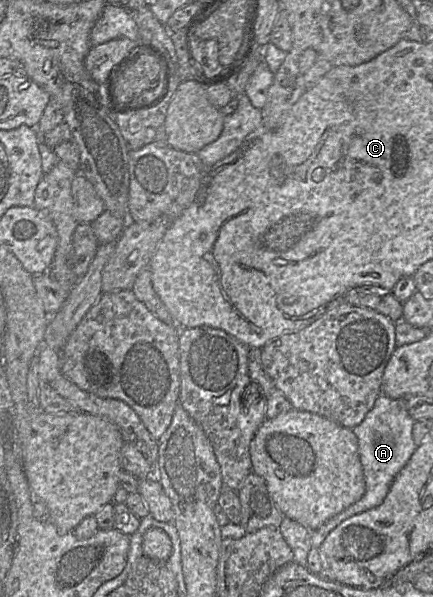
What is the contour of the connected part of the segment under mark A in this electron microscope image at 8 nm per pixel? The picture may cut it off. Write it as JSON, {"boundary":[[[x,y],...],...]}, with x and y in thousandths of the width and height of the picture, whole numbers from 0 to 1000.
{"boundary":[[[880,658],[838,705],[811,719],[827,735],[831,774],[843,802],[843,826],[829,839],[716,891],[723,918],[737,920],[760,893],[797,871],[880,846],[912,799],[961,755],[963,749],[952,732],[956,707],[940,688],[938,668],[903,668]]]}

